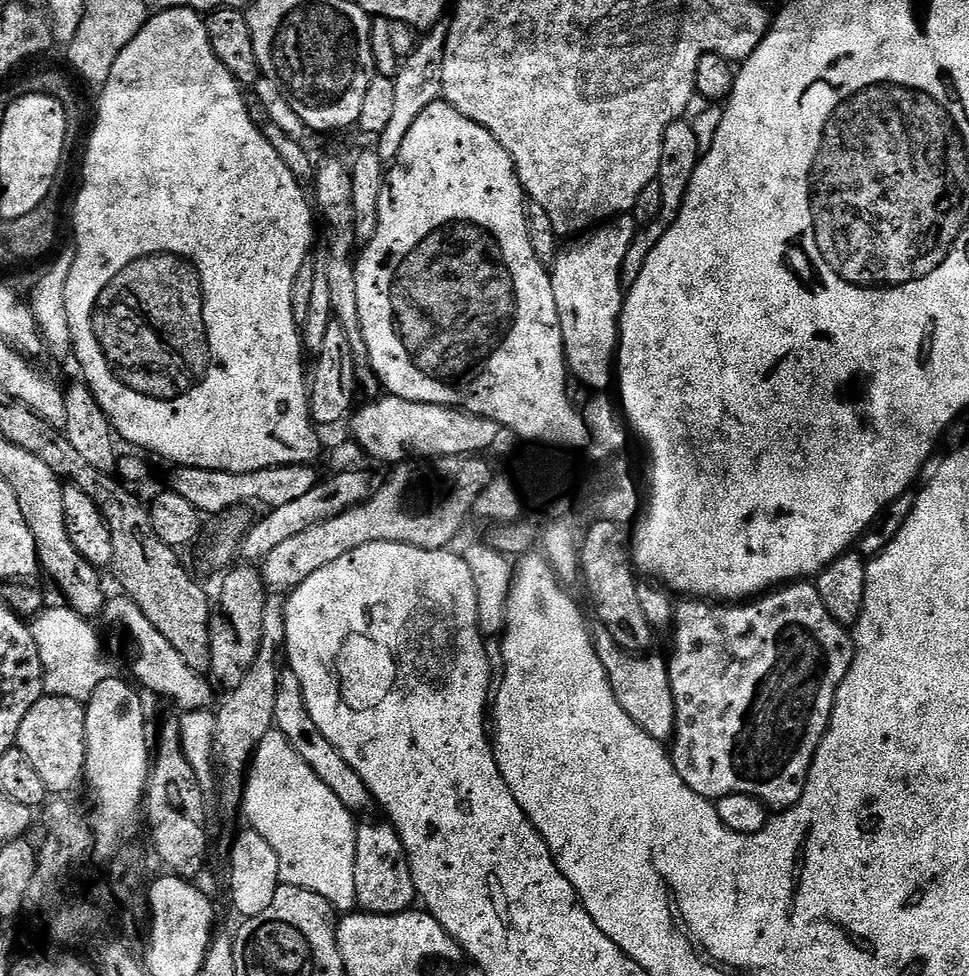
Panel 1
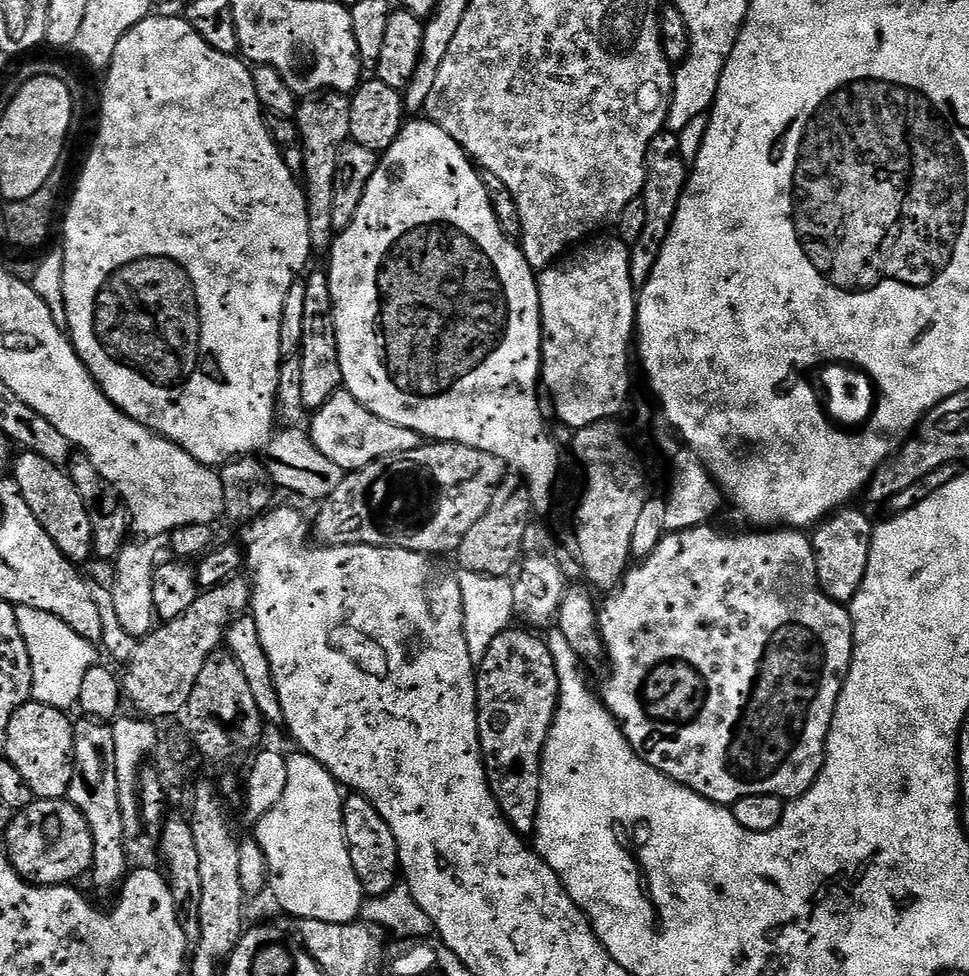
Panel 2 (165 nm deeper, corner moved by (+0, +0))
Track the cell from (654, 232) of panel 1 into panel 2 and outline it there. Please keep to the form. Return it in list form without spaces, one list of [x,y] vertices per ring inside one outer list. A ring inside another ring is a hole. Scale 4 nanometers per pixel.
[[[671,130],[660,132],[650,142],[646,154],[646,178],[642,199],[646,202],[646,227],[642,230],[642,238],[631,245],[630,278],[637,290],[644,283],[656,265],[658,254],[668,237],[670,226],[674,222],[674,214],[678,210],[678,202],[684,193],[684,185],[688,183],[690,168],[684,164],[682,150],[679,149],[679,135]]]

